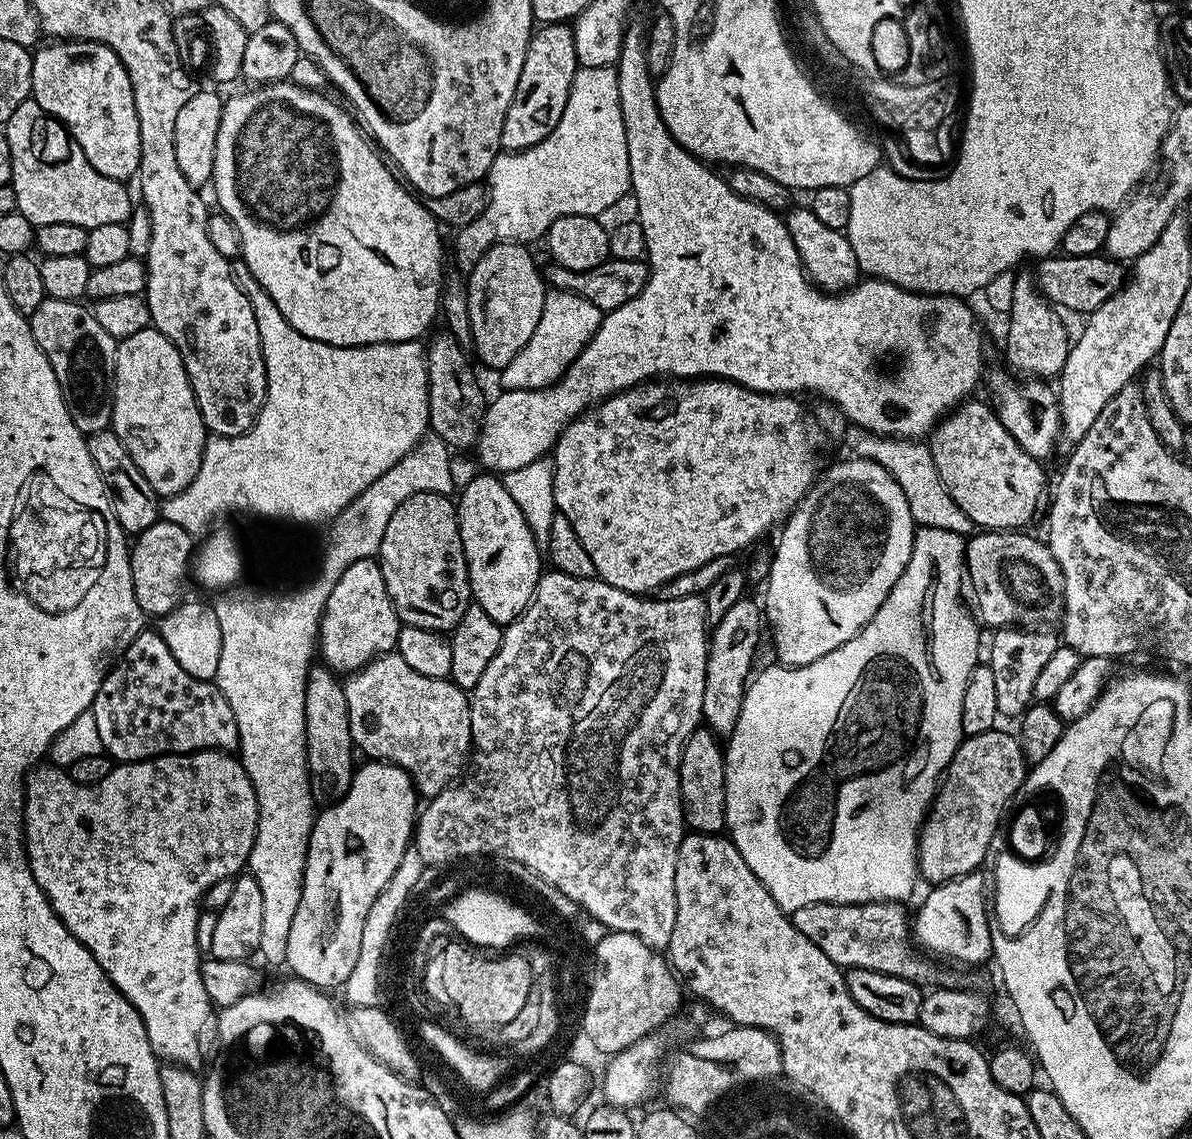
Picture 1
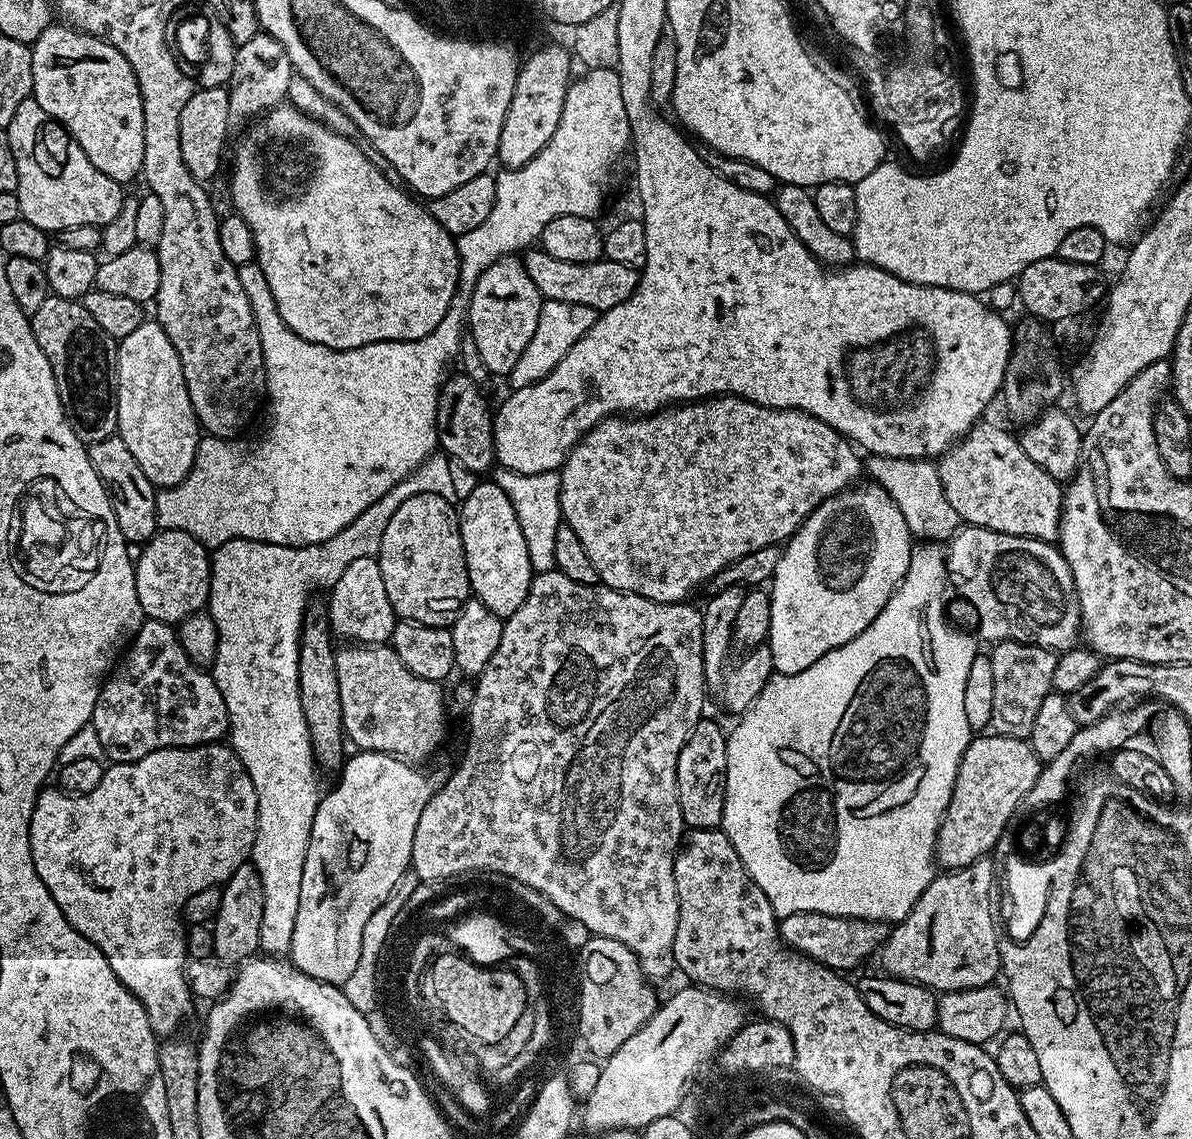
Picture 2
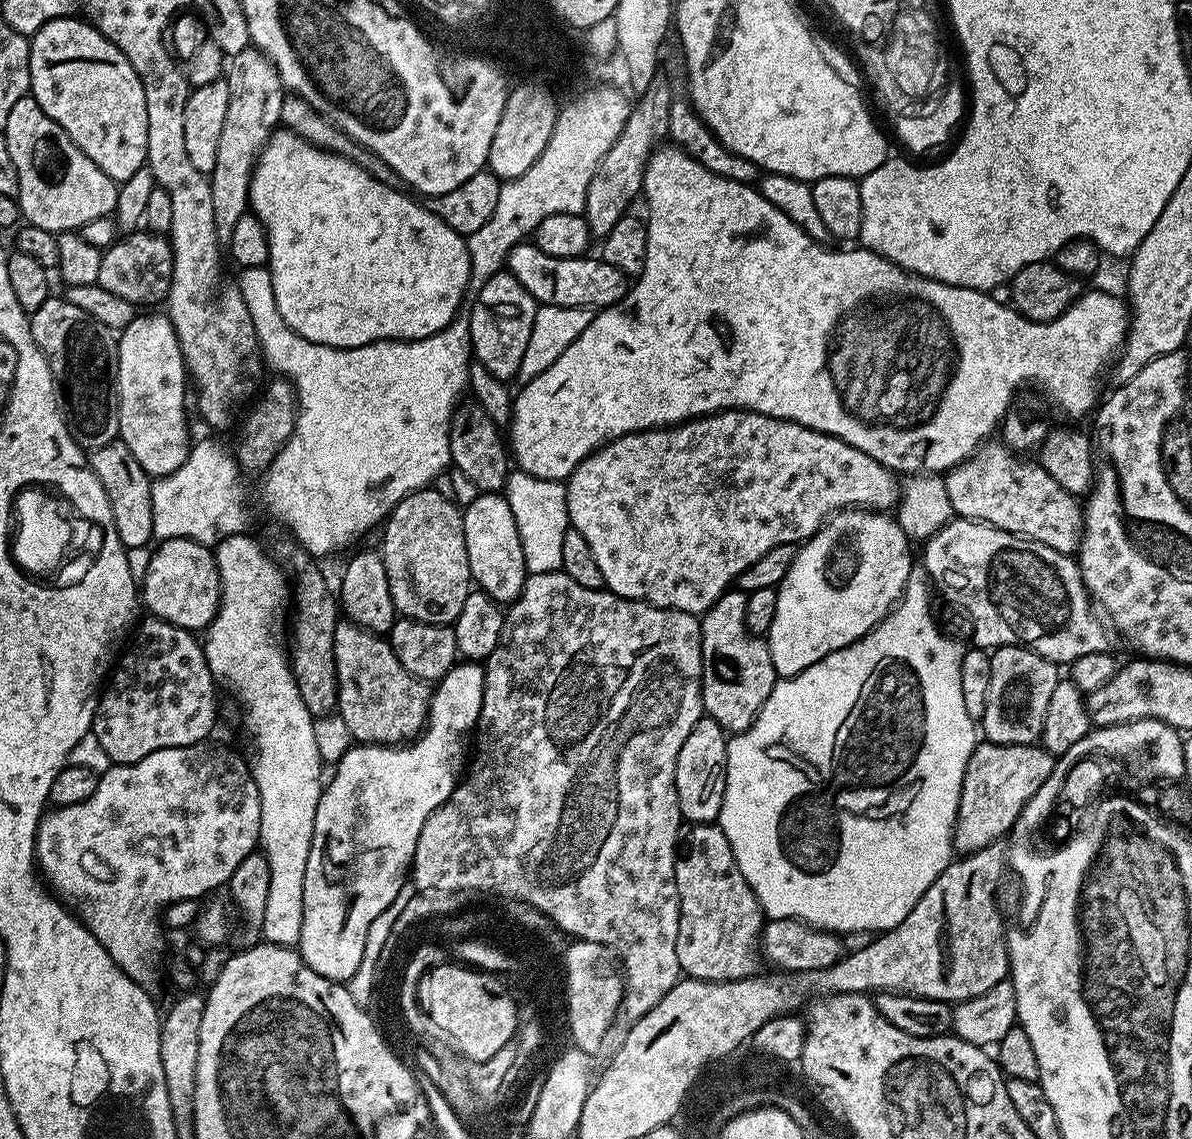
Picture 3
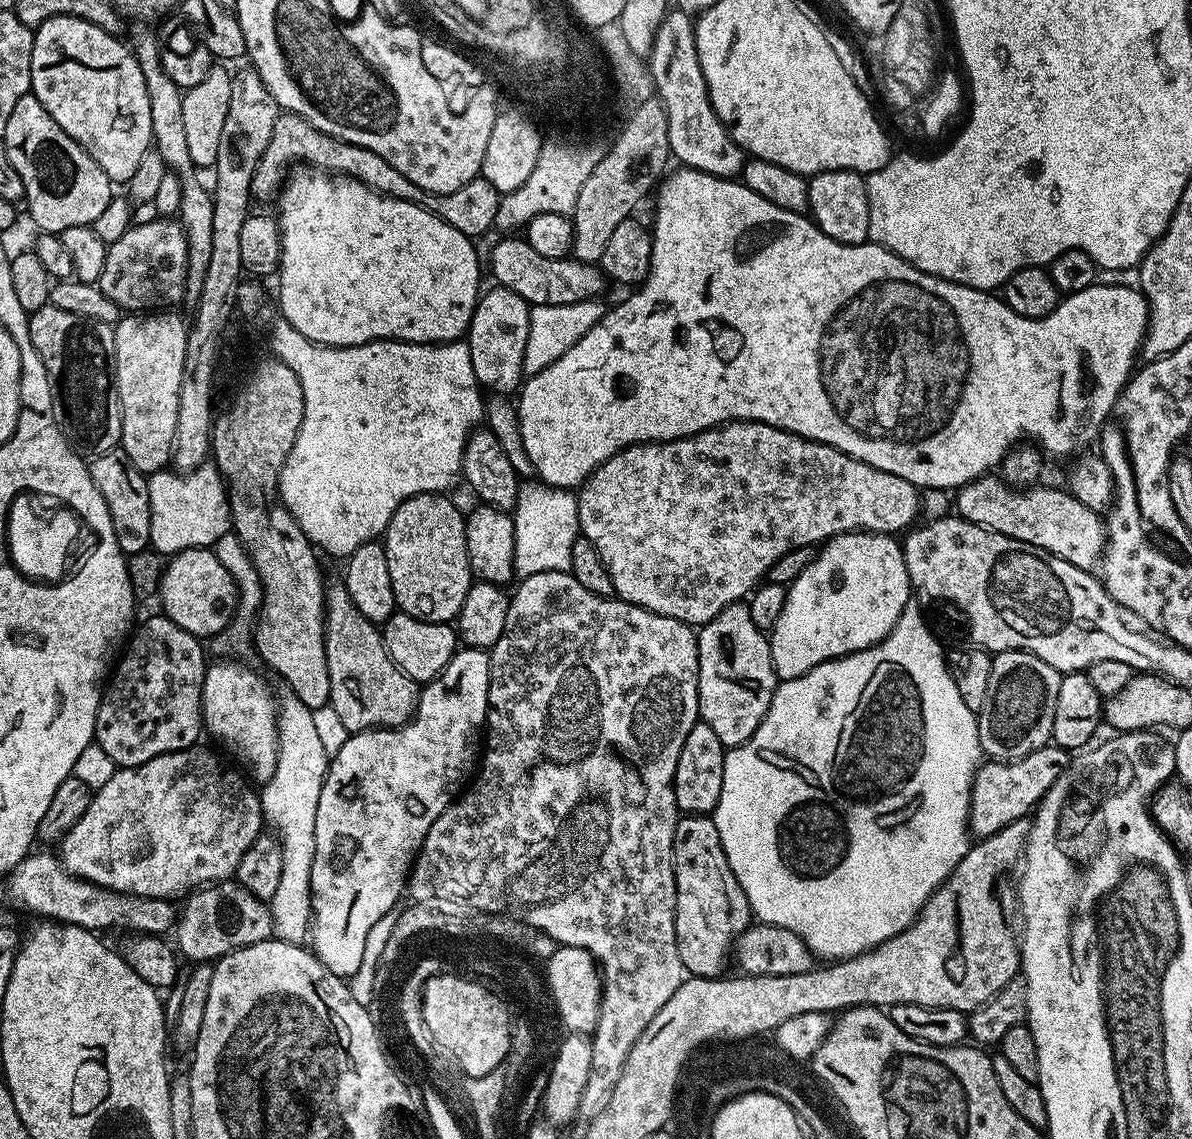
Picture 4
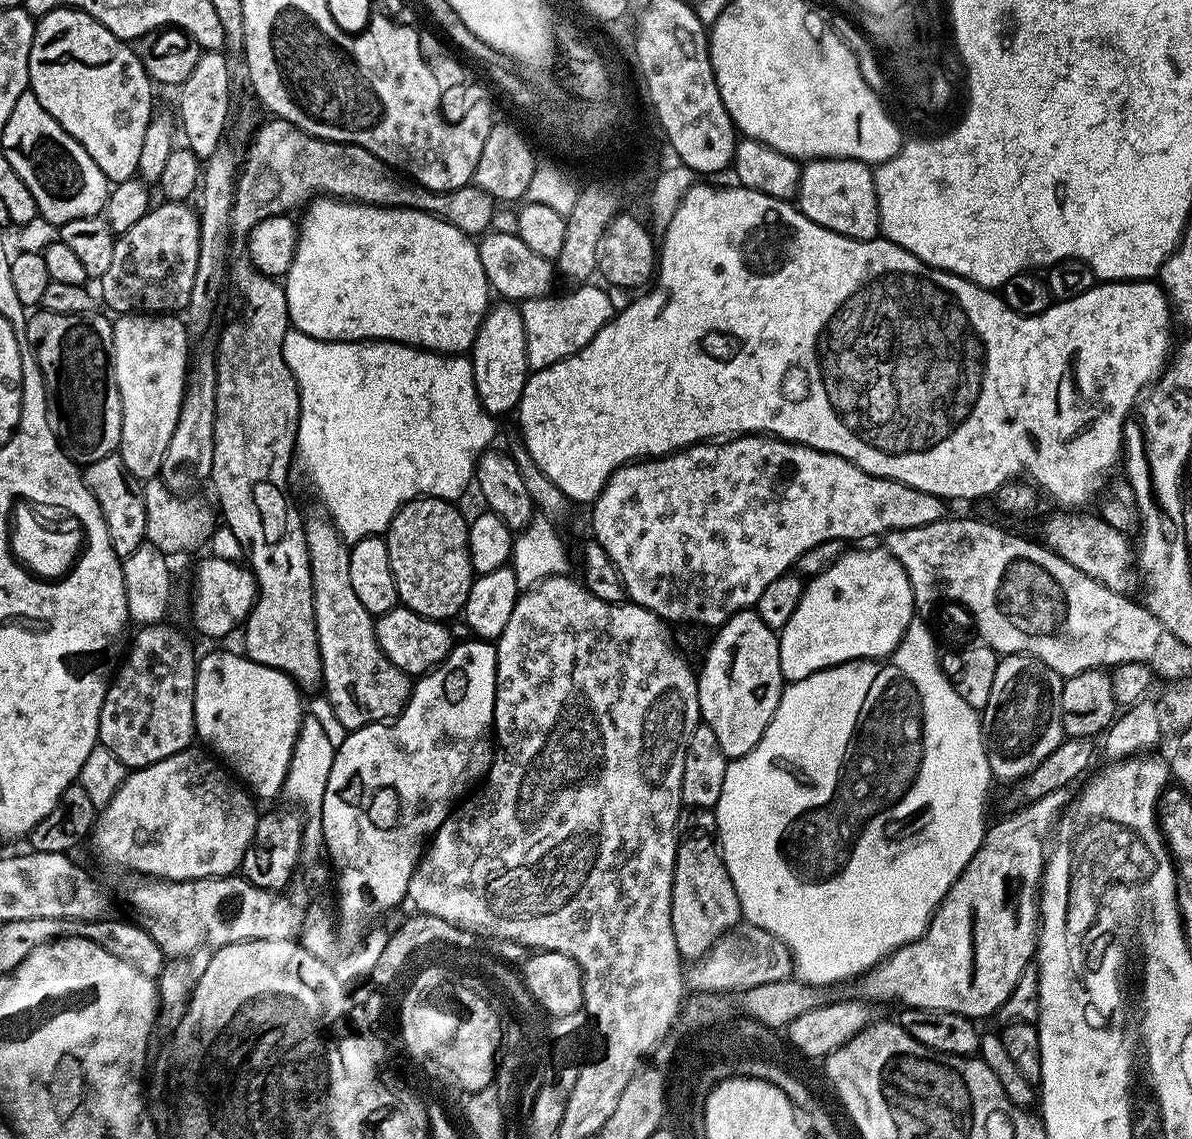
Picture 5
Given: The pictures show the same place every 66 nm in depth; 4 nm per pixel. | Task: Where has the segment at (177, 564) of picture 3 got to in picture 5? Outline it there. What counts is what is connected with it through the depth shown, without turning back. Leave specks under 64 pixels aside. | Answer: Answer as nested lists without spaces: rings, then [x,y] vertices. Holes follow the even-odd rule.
[[[211,554],[196,568],[196,593],[192,596],[192,620],[204,636],[228,636],[247,620],[256,604],[256,578],[243,563]]]

